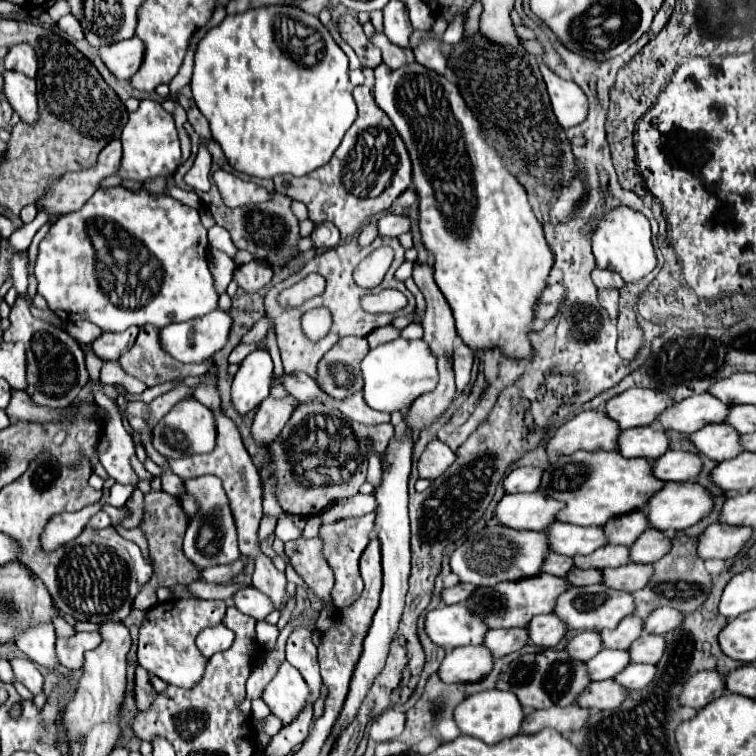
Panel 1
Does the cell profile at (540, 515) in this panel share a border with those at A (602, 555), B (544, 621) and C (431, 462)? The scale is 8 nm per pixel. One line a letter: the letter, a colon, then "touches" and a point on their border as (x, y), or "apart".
A: apart
B: apart
C: apart

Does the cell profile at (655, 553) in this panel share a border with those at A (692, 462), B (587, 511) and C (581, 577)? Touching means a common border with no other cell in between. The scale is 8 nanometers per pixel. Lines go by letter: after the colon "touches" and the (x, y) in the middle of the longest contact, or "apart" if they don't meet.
A: apart
B: apart
C: apart

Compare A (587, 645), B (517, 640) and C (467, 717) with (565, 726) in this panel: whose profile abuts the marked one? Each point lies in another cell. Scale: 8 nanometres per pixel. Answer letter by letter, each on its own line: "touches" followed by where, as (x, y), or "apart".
A: apart
B: apart
C: touches (522, 721)

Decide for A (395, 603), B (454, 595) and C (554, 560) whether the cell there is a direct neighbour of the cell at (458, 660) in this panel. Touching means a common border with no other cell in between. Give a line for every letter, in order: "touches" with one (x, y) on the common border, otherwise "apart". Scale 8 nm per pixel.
A: apart
B: apart
C: apart

